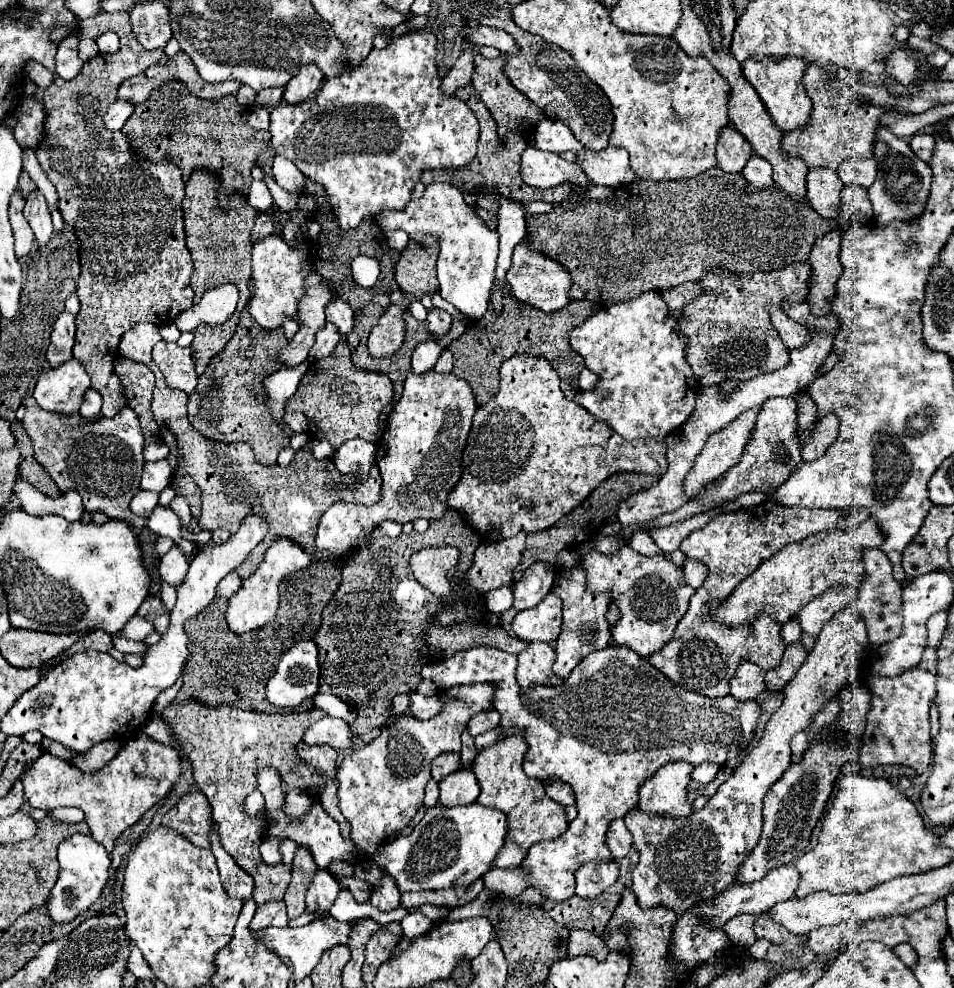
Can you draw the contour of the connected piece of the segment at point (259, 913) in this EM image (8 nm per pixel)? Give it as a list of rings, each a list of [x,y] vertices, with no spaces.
[[[265,901],[257,905],[255,917],[249,923],[251,931],[261,931],[267,927],[287,927],[289,919],[285,913],[285,903],[283,901]]]

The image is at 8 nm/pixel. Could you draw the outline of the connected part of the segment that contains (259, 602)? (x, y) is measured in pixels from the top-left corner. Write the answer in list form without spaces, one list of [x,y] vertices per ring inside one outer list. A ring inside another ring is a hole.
[[[289,539],[275,541],[271,545],[271,549],[267,551],[265,559],[261,561],[261,565],[257,567],[257,571],[249,579],[245,579],[241,589],[229,599],[229,607],[225,613],[229,629],[237,635],[243,635],[243,633],[251,633],[251,631],[263,627],[265,623],[269,623],[277,613],[277,583],[291,571],[307,569],[313,561],[315,561],[315,557],[311,553],[305,553],[293,541],[289,541]]]

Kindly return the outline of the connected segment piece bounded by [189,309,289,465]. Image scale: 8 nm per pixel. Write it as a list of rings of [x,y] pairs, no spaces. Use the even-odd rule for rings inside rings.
[[[243,309],[235,335],[229,339],[225,349],[209,361],[207,371],[199,377],[195,393],[189,395],[189,423],[193,429],[211,441],[247,441],[261,465],[275,465],[279,451],[289,447],[289,439],[279,431],[263,405],[263,379],[281,369],[281,365],[277,365],[277,353],[285,345],[287,341],[283,339],[281,329],[269,333],[265,333],[265,329],[257,329],[249,311]]]

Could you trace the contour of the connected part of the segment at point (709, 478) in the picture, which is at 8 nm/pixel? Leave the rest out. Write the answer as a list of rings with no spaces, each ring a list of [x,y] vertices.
[[[753,407],[753,409],[745,411],[745,413],[741,413],[727,427],[723,427],[723,429],[719,429],[719,431],[715,431],[715,433],[709,435],[709,439],[705,441],[705,447],[701,449],[701,453],[695,459],[693,469],[689,471],[689,477],[685,479],[685,493],[689,497],[697,495],[707,483],[717,481],[719,477],[725,475],[727,469],[731,469],[733,465],[737,465],[737,461],[741,459],[741,451],[745,449],[745,445],[747,445],[747,441],[751,437],[751,431],[753,431],[753,425],[755,425],[755,419],[757,419],[759,411],[761,411],[761,407]]]

